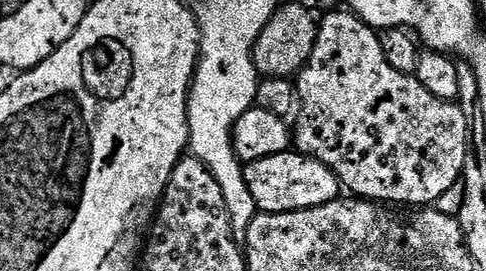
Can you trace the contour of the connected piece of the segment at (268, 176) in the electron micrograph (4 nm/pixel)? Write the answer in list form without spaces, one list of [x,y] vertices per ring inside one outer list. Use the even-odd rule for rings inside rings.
[[[288,151],[281,155],[269,155],[265,159],[244,164],[245,184],[253,203],[260,213],[288,213],[321,207],[330,201],[340,200],[341,186],[337,175],[325,163],[305,153]]]

